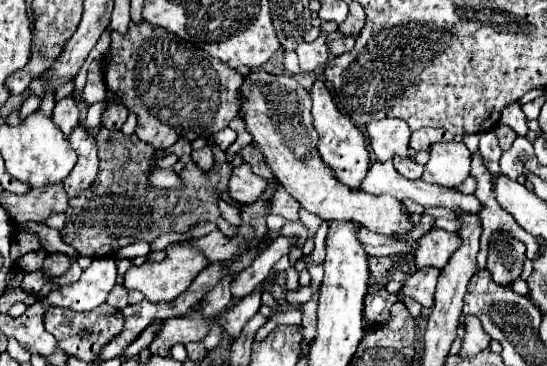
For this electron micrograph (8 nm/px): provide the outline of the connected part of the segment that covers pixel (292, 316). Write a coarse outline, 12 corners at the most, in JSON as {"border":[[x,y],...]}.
{"border":[[299,309],[276,313],[257,331],[262,341],[280,325],[300,325]]}

